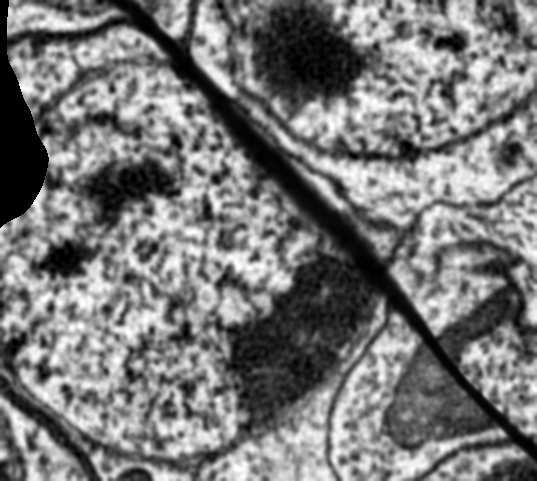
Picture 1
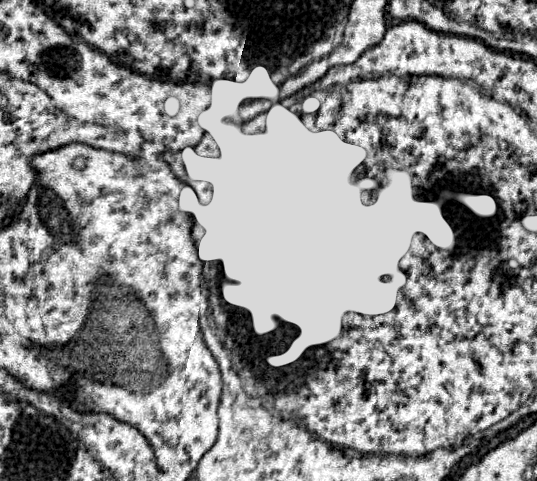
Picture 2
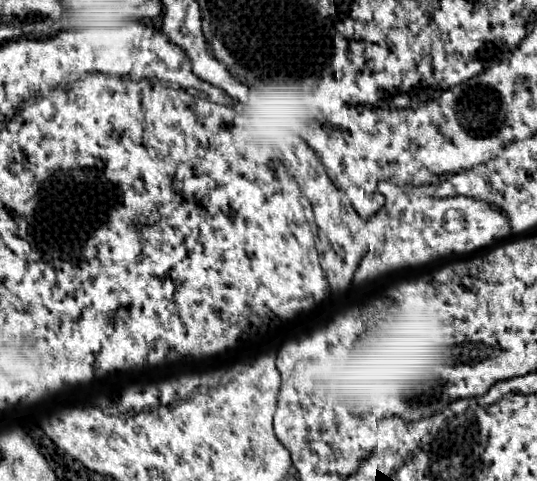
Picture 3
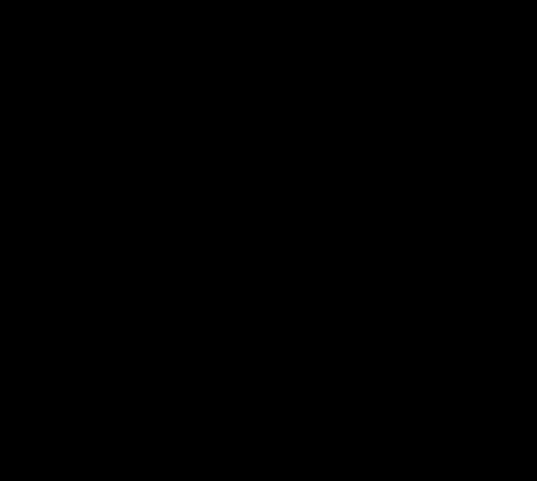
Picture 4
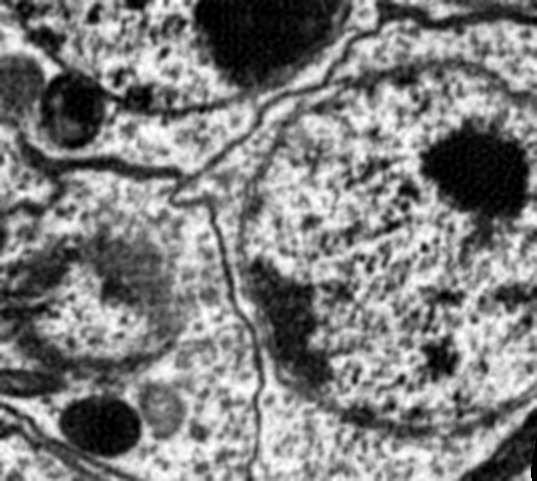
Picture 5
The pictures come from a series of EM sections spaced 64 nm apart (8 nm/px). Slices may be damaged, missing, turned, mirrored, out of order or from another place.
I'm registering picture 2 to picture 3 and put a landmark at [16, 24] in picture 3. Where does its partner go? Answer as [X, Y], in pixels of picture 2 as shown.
[523, 38]

